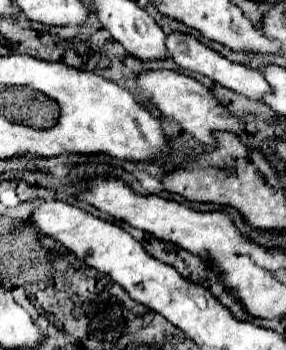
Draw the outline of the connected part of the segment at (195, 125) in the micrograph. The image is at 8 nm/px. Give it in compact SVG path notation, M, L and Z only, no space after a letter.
M147 71L139 75L137 85L139 85L139 91L145 93L145 97L149 97L155 103L161 117L179 123L187 133L191 133L203 145L215 147L217 131L229 131L235 135L241 135L245 131L239 117L235 117L221 101L217 101L211 89L195 81L193 77L185 77L175 71Z

